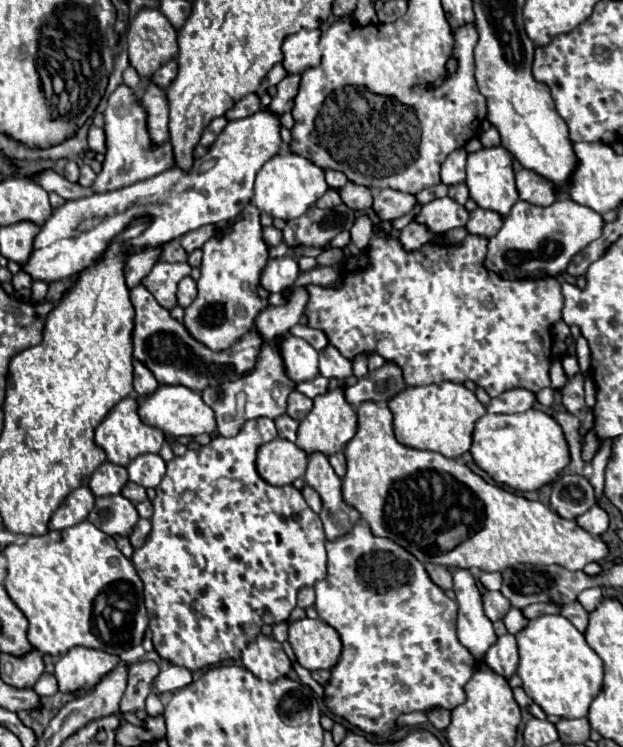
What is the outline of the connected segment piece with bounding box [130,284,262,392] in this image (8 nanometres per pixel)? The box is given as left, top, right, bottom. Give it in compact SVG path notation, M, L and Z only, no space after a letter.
M140 284L132 288L130 300L136 310L134 334L132 334L134 358L140 360L156 376L158 382L166 382L168 386L170 382L178 382L182 386L188 386L194 392L202 392L208 386L218 386L222 382L238 380L246 370L254 366L262 344L256 332L254 334L250 332L244 338L240 338L232 346L232 350L214 352L202 346L202 342L198 342L196 338L190 338L190 332L186 330L186 326L182 326L182 322L172 318L172 314L156 302L156 298L146 290L146 286Z

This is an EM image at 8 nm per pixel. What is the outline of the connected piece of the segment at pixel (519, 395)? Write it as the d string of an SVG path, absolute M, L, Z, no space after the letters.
M514 388L508 390L496 398L492 398L492 402L488 404L488 412L500 412L500 414L514 414L514 412L526 412L534 406L536 402L536 394L530 390L522 390L522 388Z

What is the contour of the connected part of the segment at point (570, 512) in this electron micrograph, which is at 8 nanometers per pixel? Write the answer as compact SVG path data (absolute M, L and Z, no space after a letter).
M578 474L560 476L552 484L550 508L562 518L578 518L594 504L594 488L588 478Z

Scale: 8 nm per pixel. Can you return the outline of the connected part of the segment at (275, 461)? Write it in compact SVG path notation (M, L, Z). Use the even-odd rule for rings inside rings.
M276 438L258 448L258 474L272 486L292 484L296 478L306 474L306 466L308 454L288 440Z

